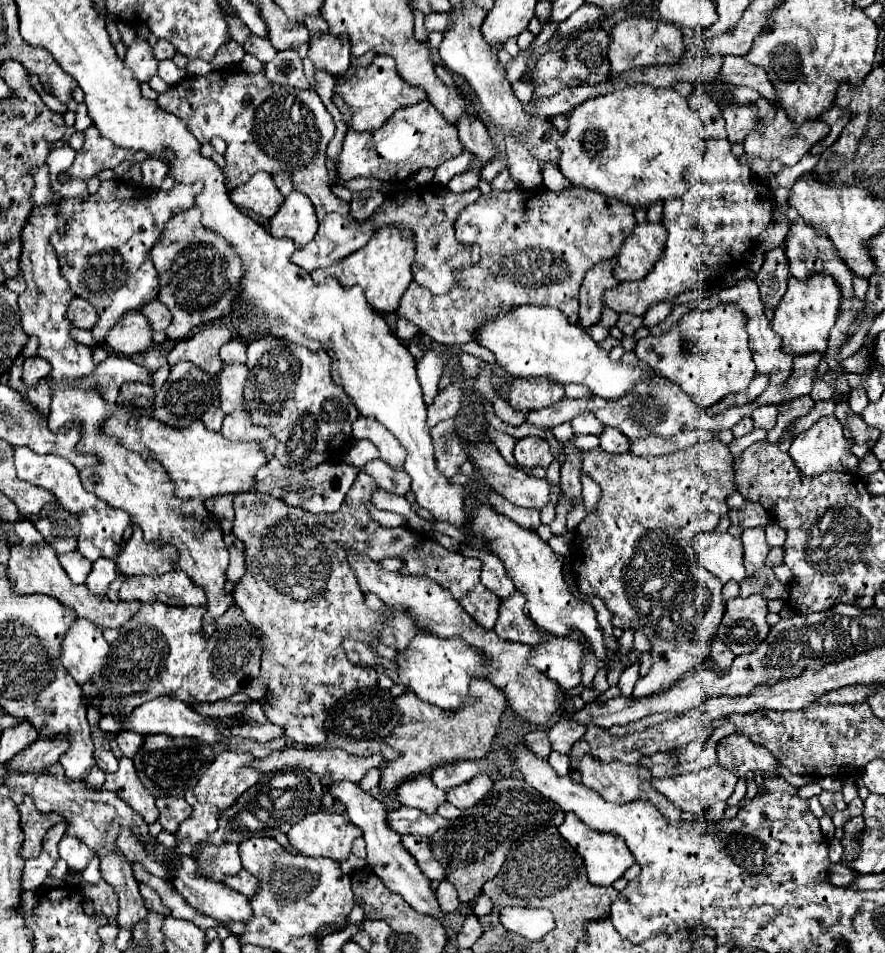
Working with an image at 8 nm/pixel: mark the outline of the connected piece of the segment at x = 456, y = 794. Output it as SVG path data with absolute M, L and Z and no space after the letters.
M479 772L473 780L469 780L469 784L461 784L461 786L449 790L447 802L451 802L457 808L467 810L467 808L475 806L491 790L491 786L493 786L491 778L485 772Z

